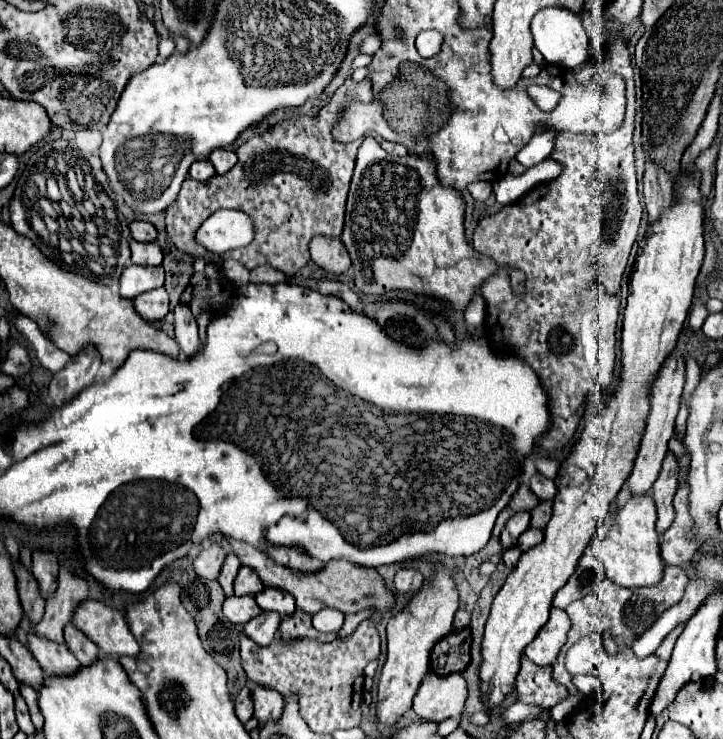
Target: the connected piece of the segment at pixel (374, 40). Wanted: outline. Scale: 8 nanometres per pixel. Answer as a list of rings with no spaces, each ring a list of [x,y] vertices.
[[[370,35],[362,41],[360,45],[360,53],[372,55],[381,47],[381,43],[379,35]]]

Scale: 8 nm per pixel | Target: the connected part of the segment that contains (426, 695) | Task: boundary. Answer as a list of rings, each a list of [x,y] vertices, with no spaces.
[[[429,672],[413,700],[413,710],[421,720],[429,722],[443,722],[447,718],[459,718],[463,712],[463,704],[467,698],[467,682],[463,680],[461,674],[449,674],[449,676],[437,676]]]

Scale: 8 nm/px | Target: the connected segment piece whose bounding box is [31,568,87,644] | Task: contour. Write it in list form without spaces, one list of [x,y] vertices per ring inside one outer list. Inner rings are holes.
[[[61,568],[59,588],[57,588],[55,596],[51,596],[47,600],[45,616],[31,632],[45,640],[63,644],[65,642],[63,628],[65,628],[65,624],[71,622],[73,612],[77,610],[77,606],[81,602],[85,602],[85,598],[87,598],[87,582],[77,580],[75,574],[71,574],[67,568]]]

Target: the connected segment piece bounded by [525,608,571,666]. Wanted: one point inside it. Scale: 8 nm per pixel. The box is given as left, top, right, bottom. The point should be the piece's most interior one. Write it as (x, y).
(544, 650)

